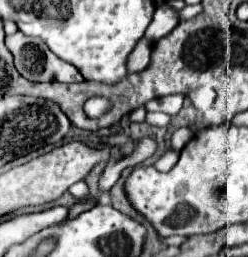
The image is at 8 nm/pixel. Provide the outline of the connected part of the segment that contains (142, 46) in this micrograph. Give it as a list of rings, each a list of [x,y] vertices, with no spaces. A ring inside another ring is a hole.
[[[139,39],[135,49],[127,57],[127,71],[143,71],[149,65],[149,57],[151,57],[151,41]]]

